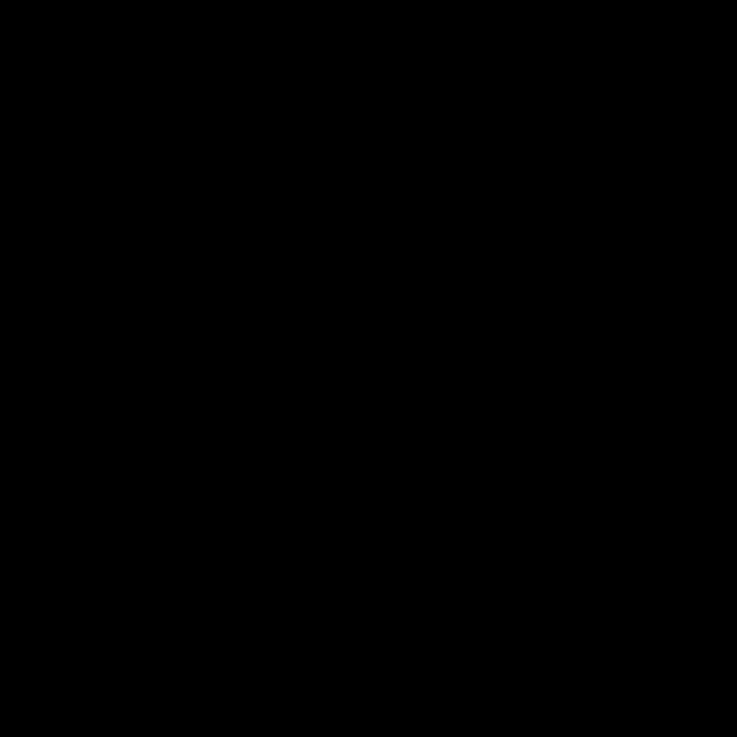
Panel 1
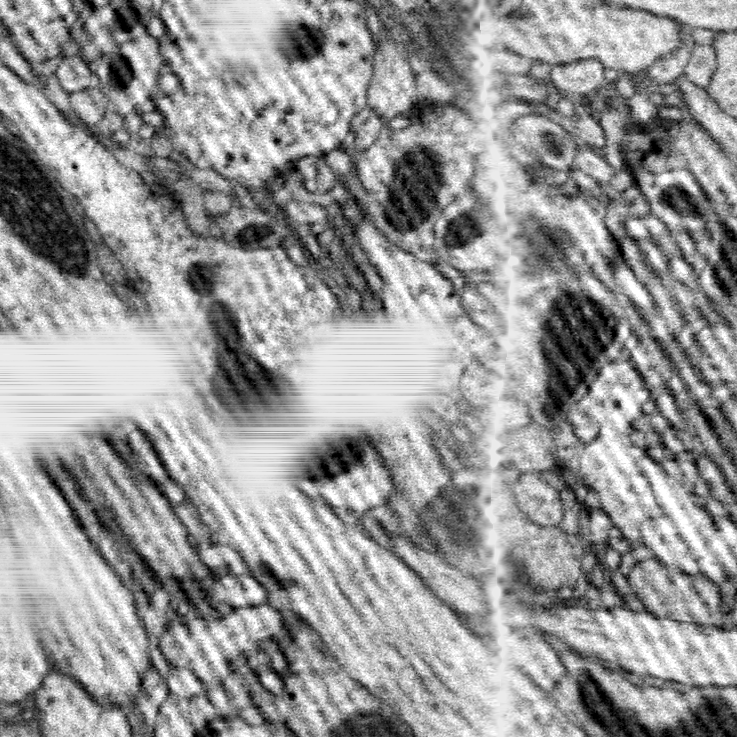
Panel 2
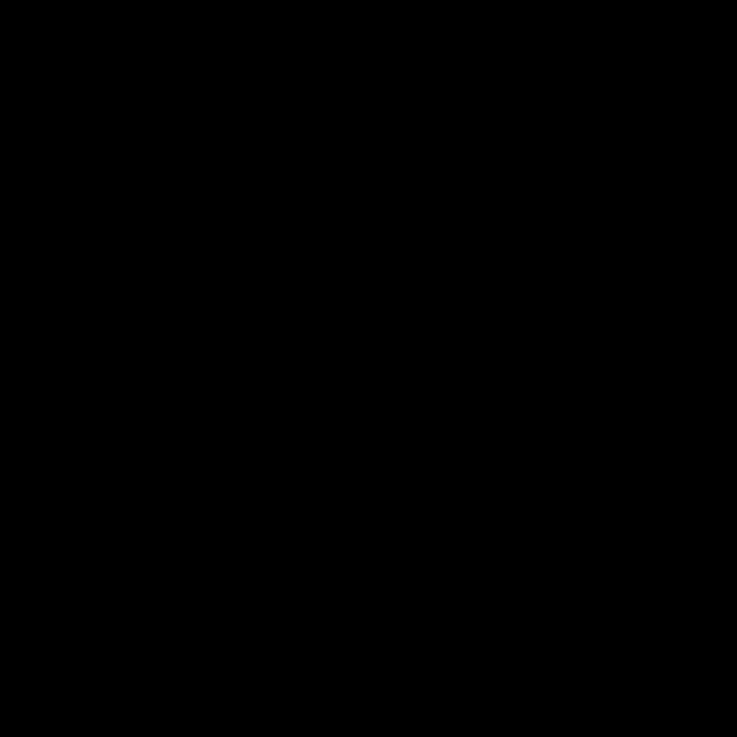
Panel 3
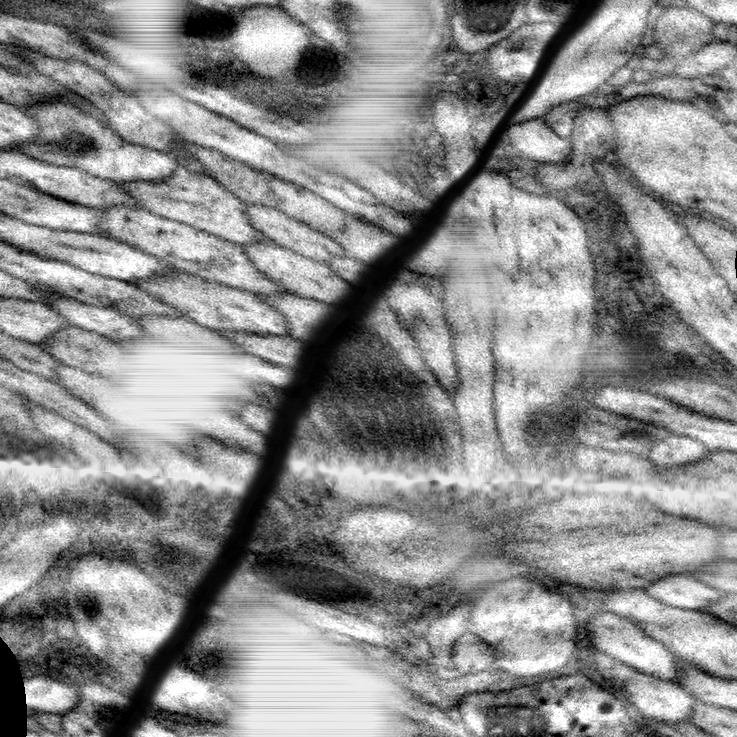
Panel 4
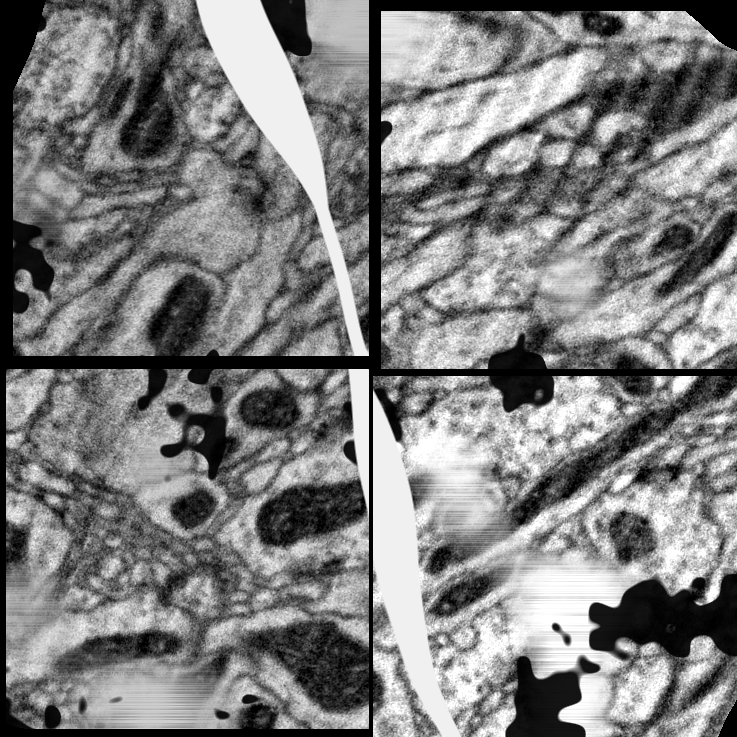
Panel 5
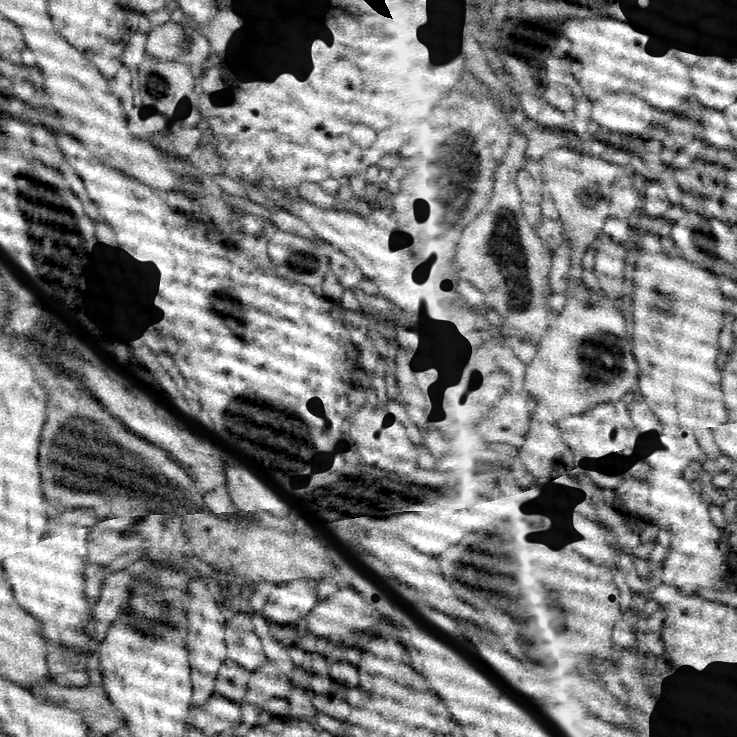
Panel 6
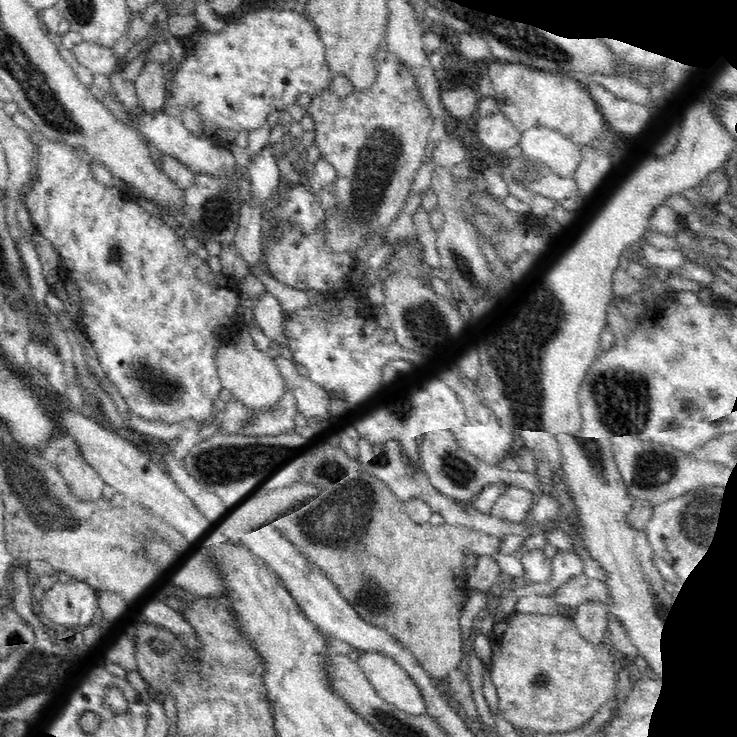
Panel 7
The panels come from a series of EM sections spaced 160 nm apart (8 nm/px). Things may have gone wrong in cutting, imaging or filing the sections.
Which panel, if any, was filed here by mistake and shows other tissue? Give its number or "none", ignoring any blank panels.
4

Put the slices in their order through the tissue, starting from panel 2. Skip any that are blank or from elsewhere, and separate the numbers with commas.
2, 6, 7, 5

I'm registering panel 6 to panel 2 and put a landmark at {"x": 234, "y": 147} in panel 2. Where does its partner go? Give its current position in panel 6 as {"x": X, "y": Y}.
{"x": 269, "y": 182}

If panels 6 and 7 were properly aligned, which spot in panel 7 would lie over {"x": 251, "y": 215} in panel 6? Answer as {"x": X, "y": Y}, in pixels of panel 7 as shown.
{"x": 162, "y": 171}

